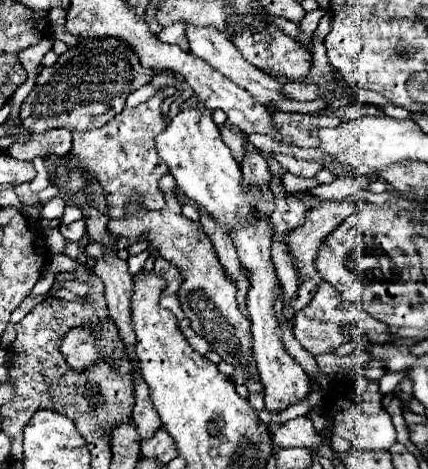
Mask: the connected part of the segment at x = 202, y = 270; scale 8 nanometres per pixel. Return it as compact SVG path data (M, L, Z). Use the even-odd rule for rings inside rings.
M168 171L159 180L159 189L166 200L163 209L150 211L136 204L130 204L128 216L124 220L110 220L108 230L112 234L126 236L126 238L148 232L148 240L156 242L156 248L162 254L162 258L174 264L184 278L178 290L178 300L186 318L190 320L192 330L202 338L206 338L208 342L212 342L212 350L218 352L222 360L234 366L234 374L232 374L234 384L246 384L248 380L258 380L256 360L250 352L252 350L250 322L238 308L236 282L224 274L224 268L216 256L212 240L204 232L202 224L183 216L181 205L173 193L175 185L174 177Z

